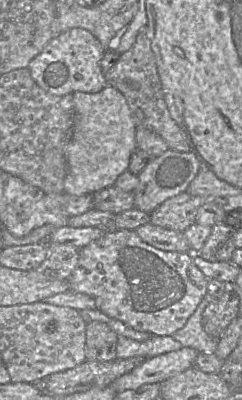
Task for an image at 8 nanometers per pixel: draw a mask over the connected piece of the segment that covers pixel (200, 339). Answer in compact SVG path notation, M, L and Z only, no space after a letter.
M206 294L185 325L172 334L183 347L192 347L203 354L215 353L219 340L209 336L202 324L203 312L210 301L210 296Z

